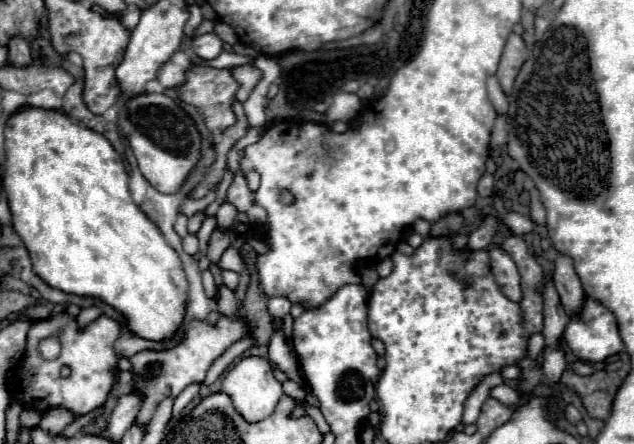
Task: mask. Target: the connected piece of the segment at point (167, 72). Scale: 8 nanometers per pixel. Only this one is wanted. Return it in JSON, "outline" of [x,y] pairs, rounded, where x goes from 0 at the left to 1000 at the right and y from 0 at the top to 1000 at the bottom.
{"outline":[[[282,113],[254,153],[248,180],[254,185],[257,198],[279,198],[279,194],[285,194],[292,185],[292,167],[298,162],[298,153],[301,153],[301,135],[295,131],[292,117]]]}

